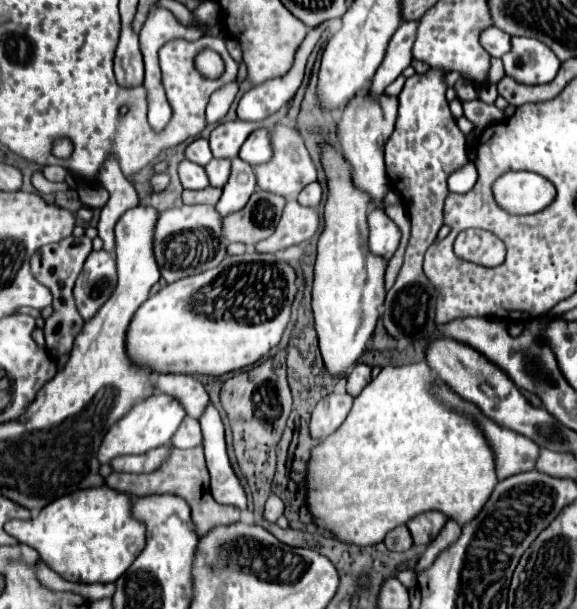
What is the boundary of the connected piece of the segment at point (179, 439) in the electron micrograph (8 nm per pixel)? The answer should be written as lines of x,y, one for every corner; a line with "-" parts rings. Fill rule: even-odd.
186,416
180,424
180,428
176,430
176,434
172,436
172,444
176,448
194,448
200,442
202,442
202,432
200,432
198,420

